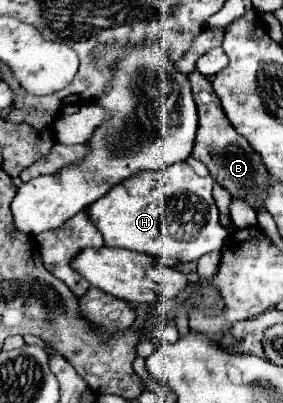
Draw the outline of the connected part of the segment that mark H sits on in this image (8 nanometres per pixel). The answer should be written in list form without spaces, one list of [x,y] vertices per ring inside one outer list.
[[[175,163],[163,171],[145,171],[133,179],[125,179],[109,195],[89,205],[87,213],[107,247],[123,247],[189,263],[211,251],[219,251],[225,243],[225,229],[219,225],[219,209],[211,187],[211,175],[199,177],[187,163]]]

